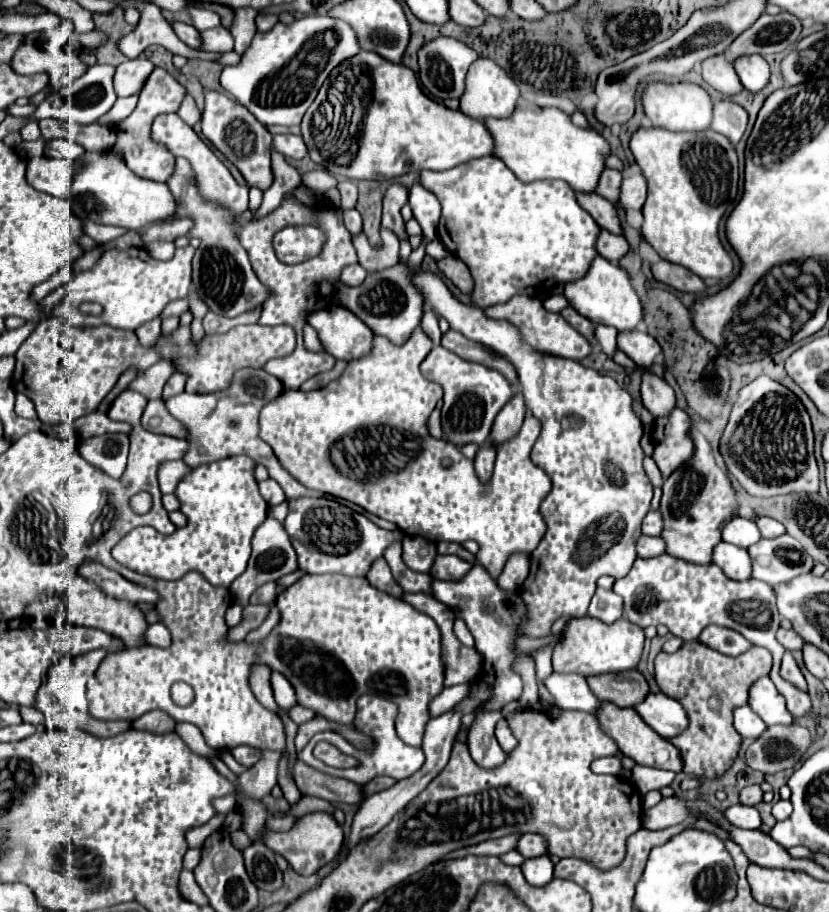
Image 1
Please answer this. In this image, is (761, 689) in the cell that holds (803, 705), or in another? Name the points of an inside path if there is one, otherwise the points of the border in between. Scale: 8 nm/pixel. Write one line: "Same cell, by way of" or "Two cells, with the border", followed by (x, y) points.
Two cells, with the border (778, 685), (777, 689), (784, 695), (784, 698), (786, 699), (786, 708), (788, 709), (788, 712), (792, 714), (793, 719), (796, 722)

